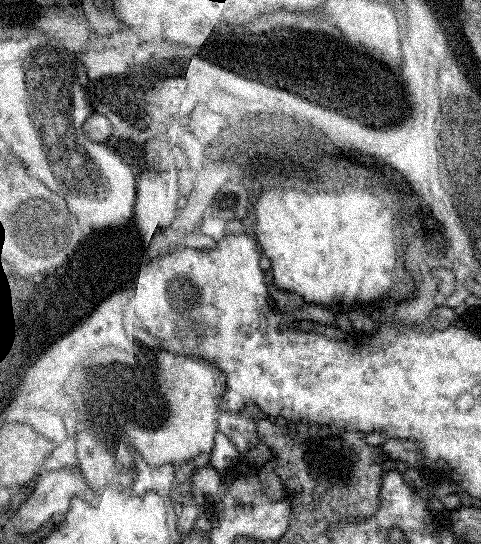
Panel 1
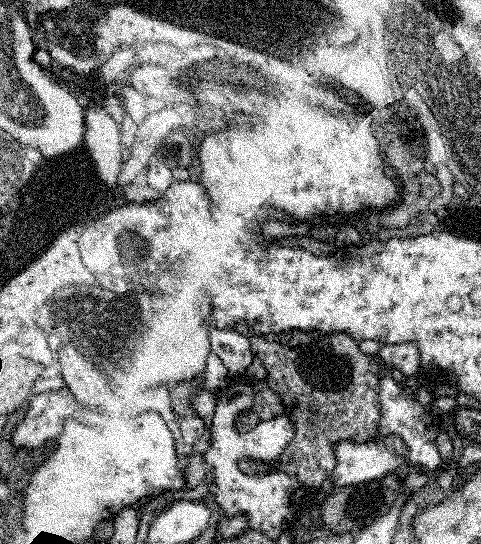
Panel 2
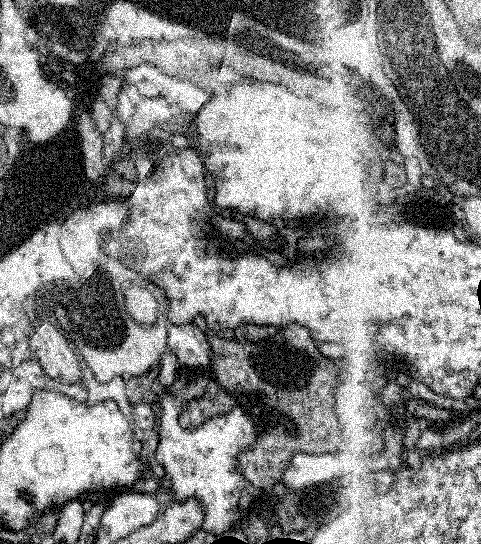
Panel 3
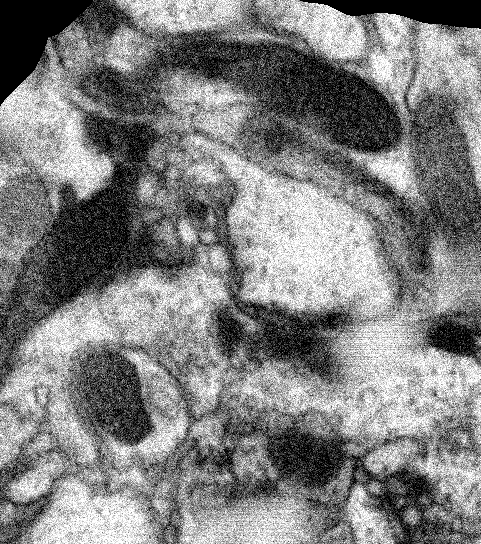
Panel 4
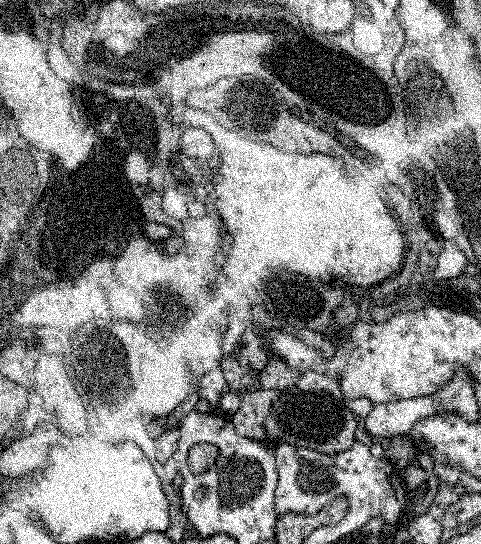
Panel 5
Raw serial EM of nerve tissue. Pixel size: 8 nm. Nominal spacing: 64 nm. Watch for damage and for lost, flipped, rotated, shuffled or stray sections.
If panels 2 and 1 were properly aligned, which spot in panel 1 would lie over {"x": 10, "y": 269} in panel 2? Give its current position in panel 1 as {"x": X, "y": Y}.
{"x": 52, "y": 332}

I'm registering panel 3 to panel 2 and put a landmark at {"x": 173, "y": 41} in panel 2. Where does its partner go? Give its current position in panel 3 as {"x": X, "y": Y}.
{"x": 163, "y": 38}

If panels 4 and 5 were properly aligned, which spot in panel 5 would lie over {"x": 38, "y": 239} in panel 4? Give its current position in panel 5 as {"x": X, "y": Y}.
{"x": 26, "y": 211}

